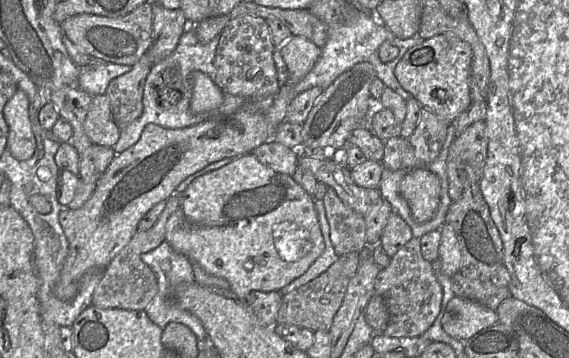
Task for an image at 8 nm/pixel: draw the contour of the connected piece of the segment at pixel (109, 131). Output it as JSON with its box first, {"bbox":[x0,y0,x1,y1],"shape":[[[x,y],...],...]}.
{"bbox":[84,95,120,147],"shape":[[[97,95],[92,98],[84,130],[92,144],[113,147],[118,141],[120,129],[113,119],[107,95]]]}

